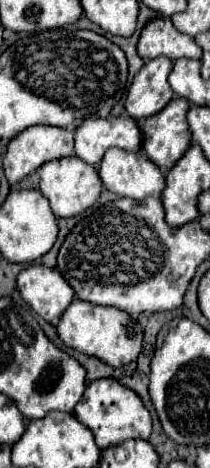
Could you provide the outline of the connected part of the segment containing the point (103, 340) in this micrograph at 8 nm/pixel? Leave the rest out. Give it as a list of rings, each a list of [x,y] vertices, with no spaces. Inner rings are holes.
[[[74,298],[74,302],[64,310],[58,322],[58,336],[68,348],[74,348],[88,356],[96,356],[114,368],[134,362],[142,352],[144,342],[144,330],[128,312],[110,306],[94,306],[78,298]]]

